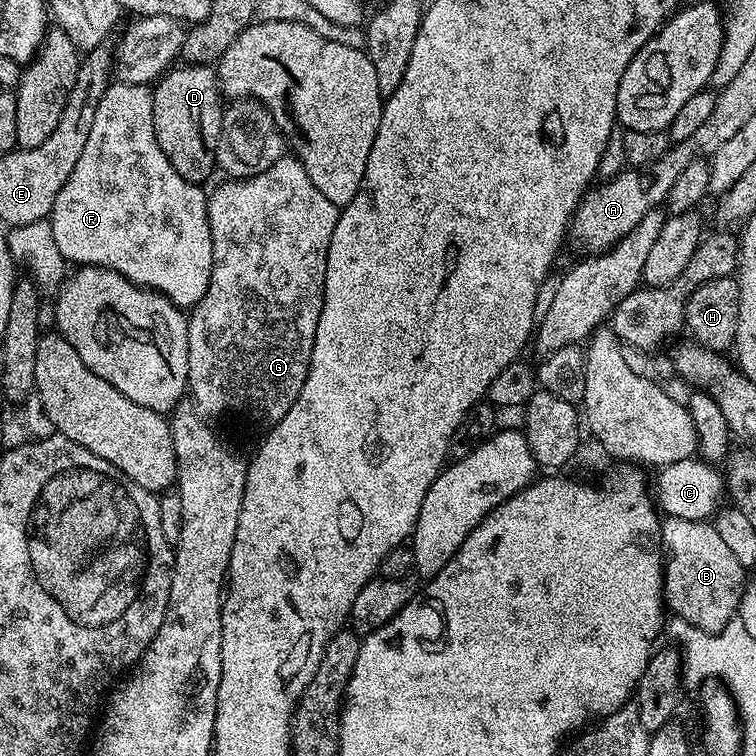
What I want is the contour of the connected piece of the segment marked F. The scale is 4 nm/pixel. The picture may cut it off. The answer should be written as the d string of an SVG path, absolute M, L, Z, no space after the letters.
M113 82L108 85L106 94L102 94L102 102L98 102L98 111L94 113L94 123L90 125L86 147L74 165L74 171L70 174L70 178L66 178L66 186L62 186L62 190L58 190L58 198L54 198L50 223L54 234L54 243L58 246L58 250L62 250L65 261L72 263L73 260L73 265L114 270L125 276L127 280L133 280L140 287L160 293L175 308L181 310L193 309L200 300L200 296L207 290L211 276L212 259L214 258L214 247L211 245L211 228L208 221L208 196L201 185L186 182L186 178L182 178L182 174L178 174L178 170L174 170L174 166L170 166L170 158L166 158L166 154L162 154L162 146L158 146L158 138L154 134L152 88L147 84Z

